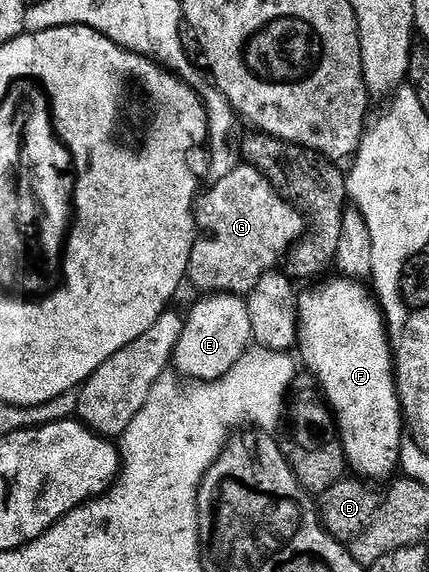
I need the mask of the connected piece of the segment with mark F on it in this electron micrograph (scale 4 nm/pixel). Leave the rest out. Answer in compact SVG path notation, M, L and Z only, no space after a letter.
M338 277L335 283L301 292L300 351L302 347L302 359L314 370L337 418L347 464L363 476L393 476L402 451L404 416L396 382L396 355L390 352L392 339L377 302L360 287L357 282Z

